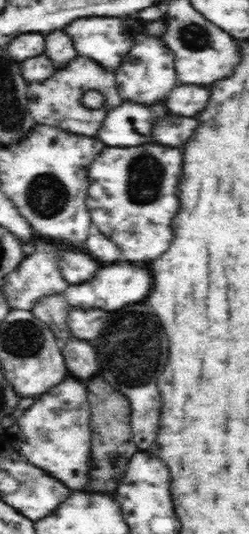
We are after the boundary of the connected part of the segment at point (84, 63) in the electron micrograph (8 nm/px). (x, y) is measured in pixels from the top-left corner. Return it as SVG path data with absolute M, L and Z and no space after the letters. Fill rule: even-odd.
M75 58L69 62L67 68L55 72L47 84L29 84L27 86L28 108L35 122L41 125L48 125L59 128L72 134L81 134L85 137L95 137L100 130L105 116L109 110L121 104L120 93L117 90L113 72L97 66L97 62L89 58ZM88 90L97 90L103 95L104 103L97 109L90 109L83 106L81 101L83 94Z

